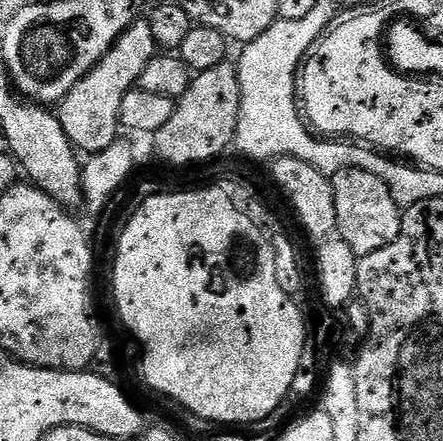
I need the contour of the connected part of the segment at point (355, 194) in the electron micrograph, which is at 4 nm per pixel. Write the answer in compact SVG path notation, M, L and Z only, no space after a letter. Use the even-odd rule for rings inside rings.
M341 168L341 172L330 175L333 188L333 200L337 204L338 237L353 248L357 255L377 252L377 248L385 248L385 244L393 244L401 232L403 215L401 207L393 200L387 185L373 172L365 172L361 168Z

